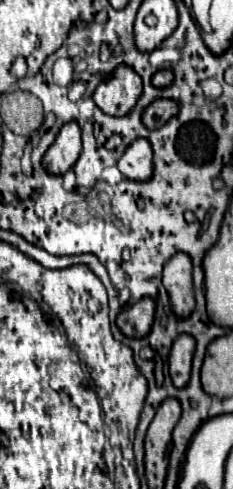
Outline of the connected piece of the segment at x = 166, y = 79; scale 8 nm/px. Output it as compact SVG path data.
M158 71L152 77L152 85L158 87L158 89L164 89L164 87L168 87L172 83L172 79L174 79L174 73L172 71Z

